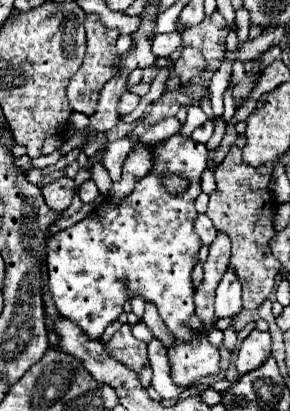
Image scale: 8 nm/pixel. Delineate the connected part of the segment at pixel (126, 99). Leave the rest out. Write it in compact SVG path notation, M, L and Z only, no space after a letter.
M126 92L126 94L122 96L120 104L118 104L118 112L120 112L122 116L124 116L124 114L130 114L138 104L140 104L140 100L134 100L134 94Z

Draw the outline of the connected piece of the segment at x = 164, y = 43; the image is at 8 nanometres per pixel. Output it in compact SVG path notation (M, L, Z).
M170 32L170 34L156 34L152 40L152 54L156 58L170 58L178 46L180 46L180 32Z

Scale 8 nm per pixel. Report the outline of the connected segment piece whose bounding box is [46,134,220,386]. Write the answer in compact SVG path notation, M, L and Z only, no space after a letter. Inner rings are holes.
M174 134L166 142L156 144L156 148L152 148L154 170L136 184L132 194L120 204L112 200L100 204L100 210L92 212L82 222L52 236L46 260L48 290L54 304L58 308L66 308L66 318L72 318L92 340L100 340L106 326L118 320L124 302L130 300L134 294L140 294L144 300L154 302L168 332L176 338L175 347L167 349L167 354L172 380L180 386L192 386L200 378L220 372L218 348L210 344L208 334L188 326L188 318L194 314L194 286L190 274L194 264L198 262L198 250L202 244L192 228L198 214L194 210L194 198L200 194L200 174L206 168L206 154L208 150L204 144L198 144L192 138L182 138L180 134ZM160 172L188 176L188 192L182 192L180 196L172 196L170 192L166 192L160 180Z

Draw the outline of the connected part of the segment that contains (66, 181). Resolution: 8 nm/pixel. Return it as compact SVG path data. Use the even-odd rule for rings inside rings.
M62 176L62 178L58 178L50 184L44 184L42 196L52 210L62 212L70 206L70 202L74 198L74 180L68 178L68 176Z

